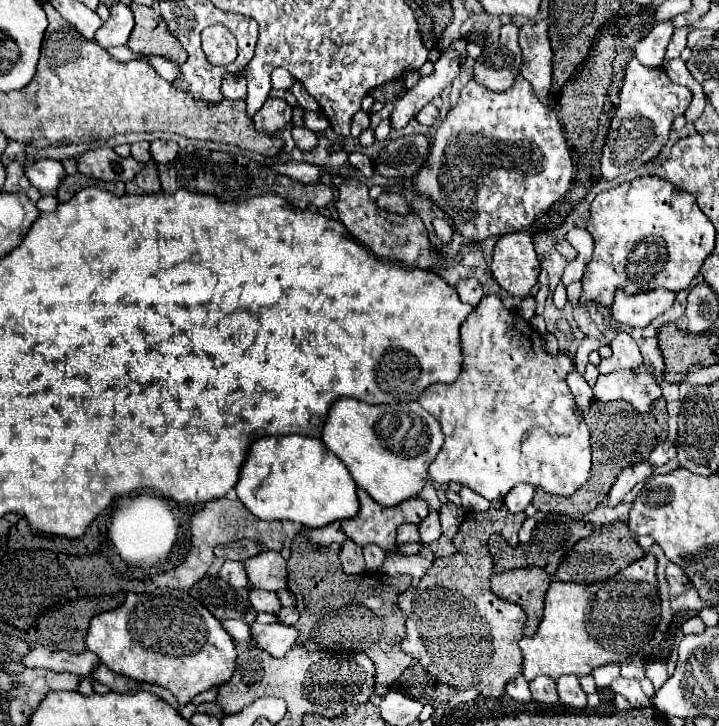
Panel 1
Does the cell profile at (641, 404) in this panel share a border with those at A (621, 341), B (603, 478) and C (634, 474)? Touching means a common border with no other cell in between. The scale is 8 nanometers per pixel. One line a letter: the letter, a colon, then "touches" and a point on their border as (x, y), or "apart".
A: touches (621, 369)
B: touches (629, 403)
C: apart

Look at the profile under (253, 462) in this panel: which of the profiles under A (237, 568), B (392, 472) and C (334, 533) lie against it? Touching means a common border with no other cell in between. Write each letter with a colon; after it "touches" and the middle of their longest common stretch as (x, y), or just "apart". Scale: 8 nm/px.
A: apart
B: touches (340, 461)
C: touches (322, 526)

